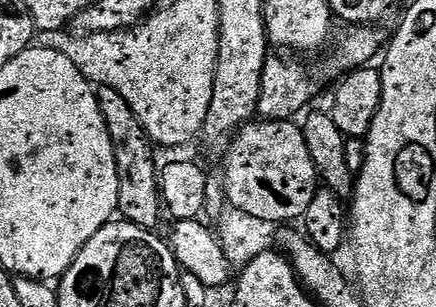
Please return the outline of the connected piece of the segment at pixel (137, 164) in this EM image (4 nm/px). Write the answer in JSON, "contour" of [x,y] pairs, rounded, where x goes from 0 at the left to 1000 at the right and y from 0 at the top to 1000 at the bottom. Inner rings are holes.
{"contour":[[[252,283],[225,293],[227,345],[248,397],[300,394],[282,420],[282,459],[271,476],[273,505],[273,678],[289,717],[314,733],[337,733],[365,707],[369,694],[369,550],[356,541],[356,511],[346,502],[349,476],[333,443],[333,423],[312,391],[310,368],[291,342],[291,329],[271,296]]]}

